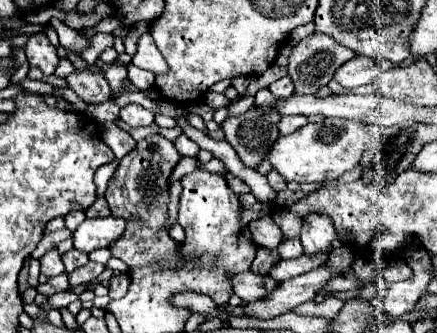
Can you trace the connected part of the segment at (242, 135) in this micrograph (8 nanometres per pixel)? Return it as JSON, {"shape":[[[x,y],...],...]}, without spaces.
{"shape":[[[251,107],[239,117],[227,117],[221,127],[241,161],[249,169],[257,169],[279,137],[277,123],[279,115],[275,111],[265,109],[263,113],[261,107]]]}

